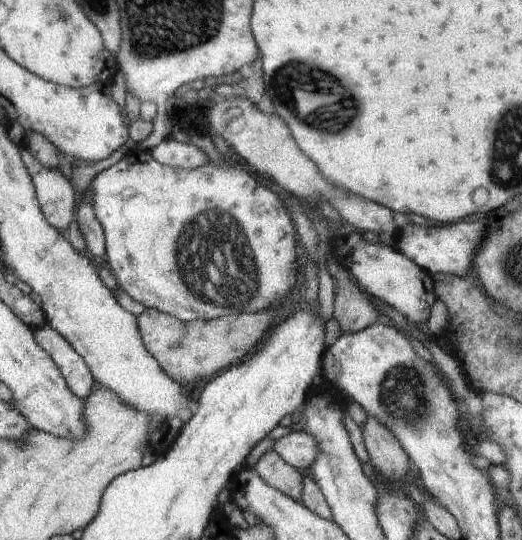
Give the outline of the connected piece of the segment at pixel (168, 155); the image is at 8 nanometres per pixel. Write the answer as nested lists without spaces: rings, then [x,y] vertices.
[[[173,136],[165,137],[151,154],[166,167],[194,169],[209,164],[208,158],[192,141],[189,145],[176,141]]]

